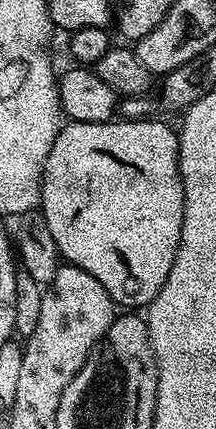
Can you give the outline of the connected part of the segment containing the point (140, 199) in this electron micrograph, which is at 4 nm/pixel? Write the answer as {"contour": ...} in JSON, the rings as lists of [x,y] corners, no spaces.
{"contour":[[[111,120],[109,122],[71,122],[67,121],[59,129],[56,140],[52,144],[52,152],[48,152],[46,167],[42,173],[42,201],[40,209],[48,224],[48,232],[52,232],[52,240],[56,240],[59,255],[69,265],[88,272],[88,276],[96,276],[100,284],[104,284],[104,292],[112,301],[122,308],[145,308],[160,292],[164,280],[168,280],[168,272],[172,272],[172,260],[176,260],[176,252],[180,244],[180,232],[184,224],[184,188],[182,173],[178,167],[178,135],[165,121],[151,120]]]}

